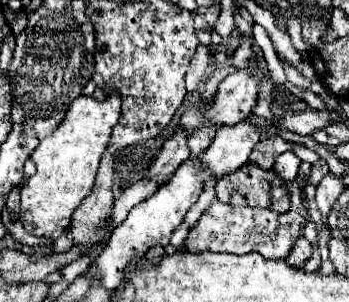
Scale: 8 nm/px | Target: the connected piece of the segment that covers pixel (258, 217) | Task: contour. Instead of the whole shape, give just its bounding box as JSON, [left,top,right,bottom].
[185,181,307,259]

